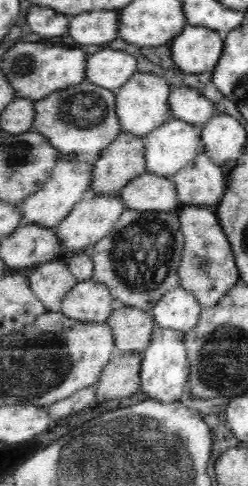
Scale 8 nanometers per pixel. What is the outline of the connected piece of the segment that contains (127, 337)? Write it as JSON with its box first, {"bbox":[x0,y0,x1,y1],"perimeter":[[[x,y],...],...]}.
{"bbox":[106,307,155,353],"perimeter":[[[135,307],[114,309],[106,319],[113,330],[116,352],[143,353],[152,338],[155,320],[150,312]]]}

